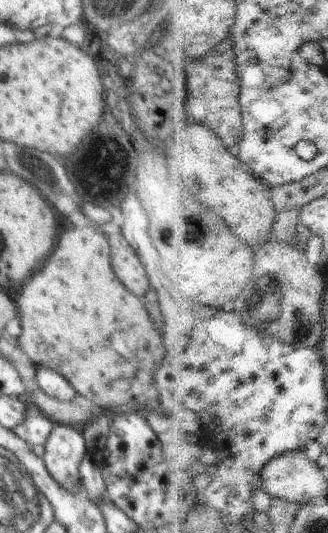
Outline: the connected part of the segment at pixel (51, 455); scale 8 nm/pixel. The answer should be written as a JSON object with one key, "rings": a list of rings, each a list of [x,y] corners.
{"rings":[[[55,424],[44,444],[44,465],[50,477],[72,495],[83,494],[80,483],[80,461],[89,450],[81,430]]]}

